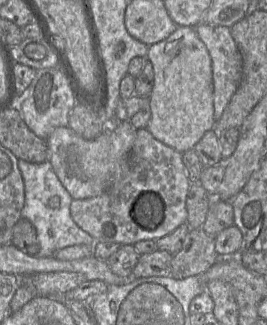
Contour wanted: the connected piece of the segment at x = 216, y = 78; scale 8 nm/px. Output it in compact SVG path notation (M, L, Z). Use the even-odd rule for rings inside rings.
M200 23L195 27L212 63L214 118L221 118L242 79L243 60L230 28Z

